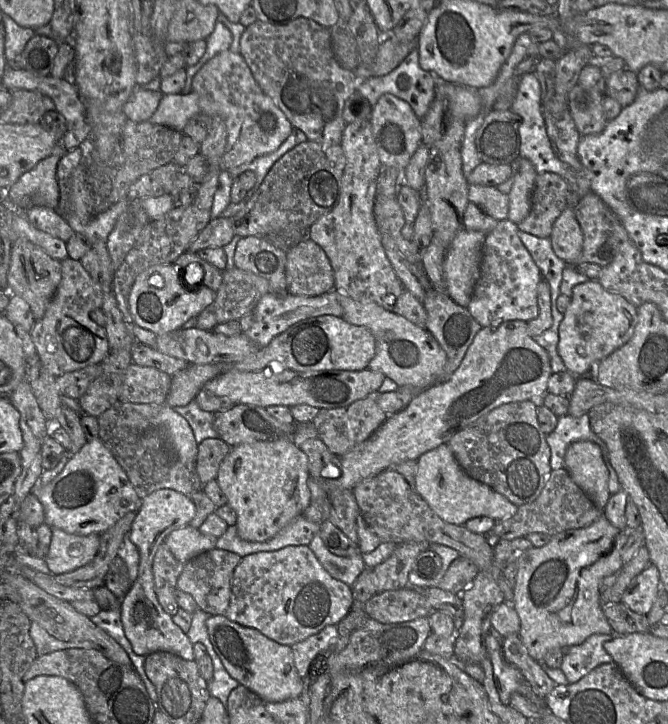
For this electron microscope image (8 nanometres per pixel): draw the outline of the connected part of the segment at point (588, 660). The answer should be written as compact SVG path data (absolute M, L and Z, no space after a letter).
M592 634L583 643L566 648L560 669L568 682L577 682L598 665L612 663L613 658L604 649L604 643L618 635L625 634Z

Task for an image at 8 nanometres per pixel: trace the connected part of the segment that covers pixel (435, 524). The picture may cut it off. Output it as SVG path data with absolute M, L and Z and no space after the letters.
M417 460L404 461L359 482L352 489L360 513L369 529L383 543L398 545L407 542L429 542L455 549L460 556L472 561L479 571L490 572L504 595L504 603L511 603L513 589L502 576L502 571L493 564L493 549L489 540L485 535L469 531L464 525L442 520L416 492L416 472Z

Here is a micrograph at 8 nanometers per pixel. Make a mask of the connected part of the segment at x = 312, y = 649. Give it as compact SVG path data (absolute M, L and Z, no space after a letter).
M328 625L320 632L292 646L295 667L302 679L307 680L309 678L312 661L320 654L330 651L334 647L337 638L337 626Z

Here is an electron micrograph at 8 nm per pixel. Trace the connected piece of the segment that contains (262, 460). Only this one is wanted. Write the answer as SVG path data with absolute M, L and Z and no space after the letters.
M284 439L256 441L232 446L221 462L216 481L236 512L237 534L246 541L264 542L301 516L311 501L307 481L307 455Z

